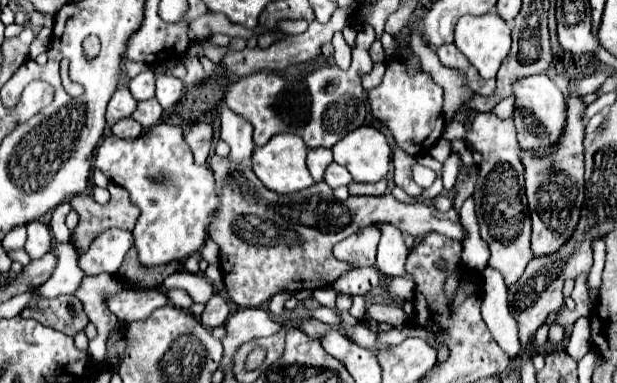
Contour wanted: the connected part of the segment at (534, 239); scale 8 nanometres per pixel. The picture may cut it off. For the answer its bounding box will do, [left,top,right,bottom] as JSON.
[521,97,585,257]

